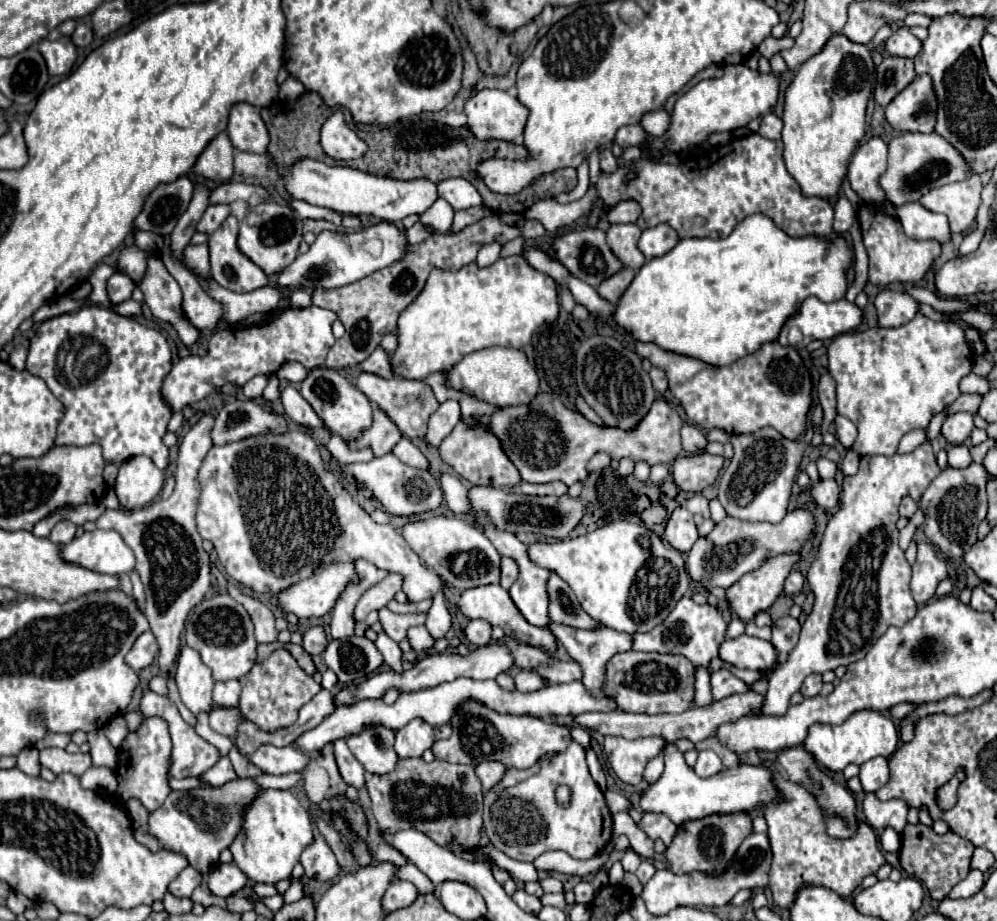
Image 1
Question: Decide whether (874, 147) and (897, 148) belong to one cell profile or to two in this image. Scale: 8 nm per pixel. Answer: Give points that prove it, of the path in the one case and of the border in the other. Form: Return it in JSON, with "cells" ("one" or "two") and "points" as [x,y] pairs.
{"cells":"two","points":[[887,142],[887,169],[886,171],[884,171],[884,174],[879,178],[880,187],[884,190],[887,200]]}

